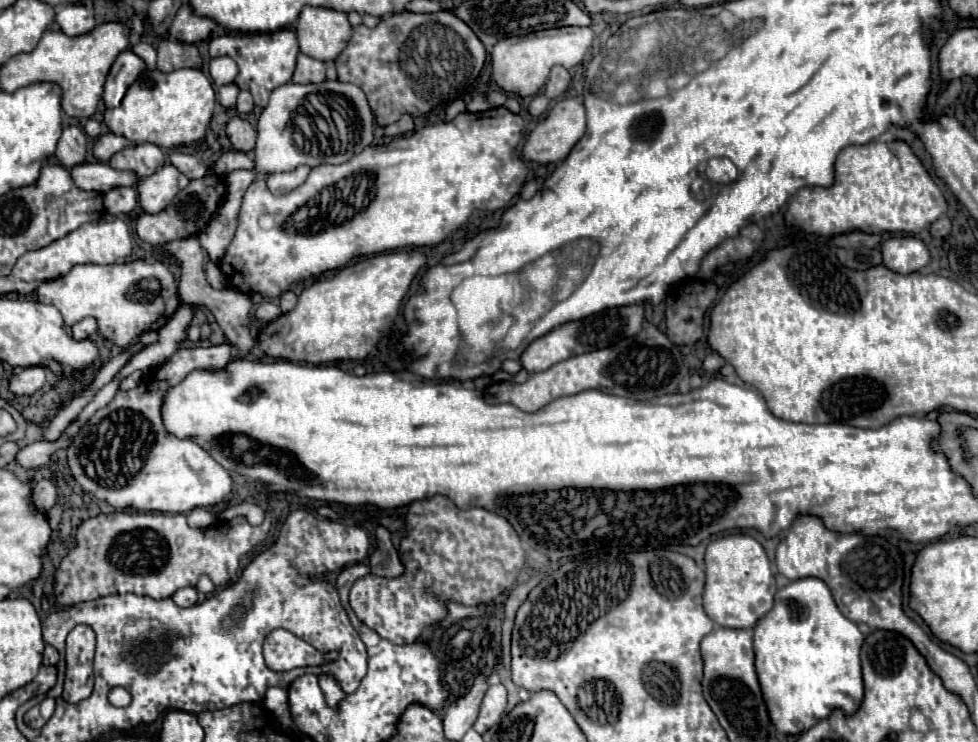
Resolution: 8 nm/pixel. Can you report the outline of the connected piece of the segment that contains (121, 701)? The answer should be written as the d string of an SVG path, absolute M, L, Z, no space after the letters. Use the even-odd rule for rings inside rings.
M115 688L115 690L111 692L111 696L109 696L109 702L111 702L113 706L125 708L125 706L131 704L131 696L129 696L129 692L123 690L123 688Z

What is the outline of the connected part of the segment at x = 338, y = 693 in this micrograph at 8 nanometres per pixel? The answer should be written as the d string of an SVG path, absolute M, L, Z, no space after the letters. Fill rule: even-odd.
M321 674L321 676L319 676L319 686L321 686L323 694L325 694L325 702L327 702L331 708L339 708L341 700L347 696L347 694L343 692L343 688L339 686L339 682L337 682L331 674Z

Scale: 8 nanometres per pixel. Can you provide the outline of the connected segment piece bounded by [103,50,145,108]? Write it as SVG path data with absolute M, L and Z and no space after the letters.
M131 50L121 52L105 82L105 92L103 92L105 106L115 108L117 104L121 104L127 88L139 78L141 72L145 72L145 62Z

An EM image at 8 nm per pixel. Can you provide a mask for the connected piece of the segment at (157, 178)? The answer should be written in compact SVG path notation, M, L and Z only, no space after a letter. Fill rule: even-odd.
M165 164L153 176L137 184L139 204L147 214L159 214L171 204L171 200L179 192L177 178L179 178L179 170L173 164Z

